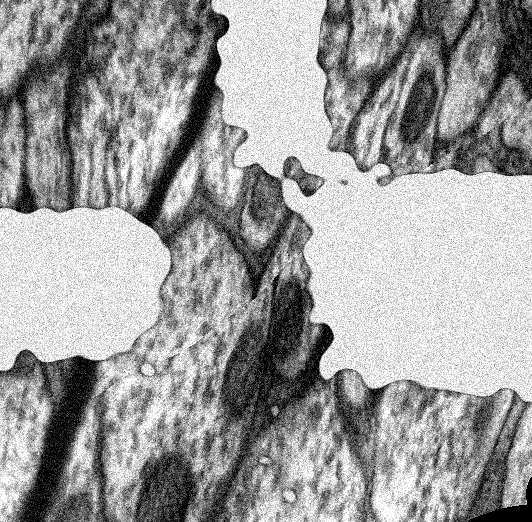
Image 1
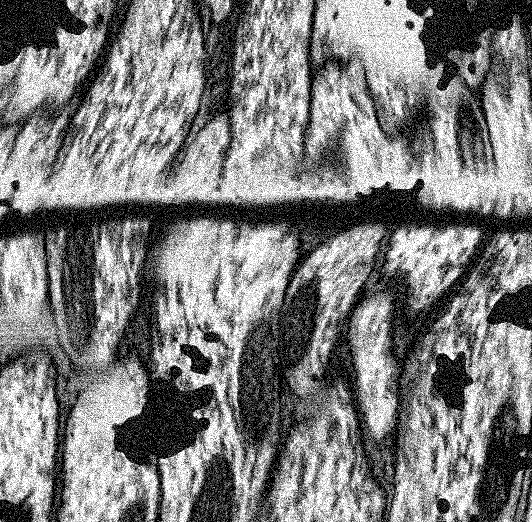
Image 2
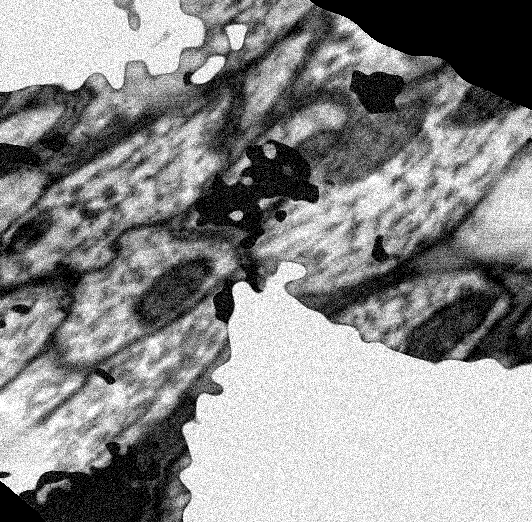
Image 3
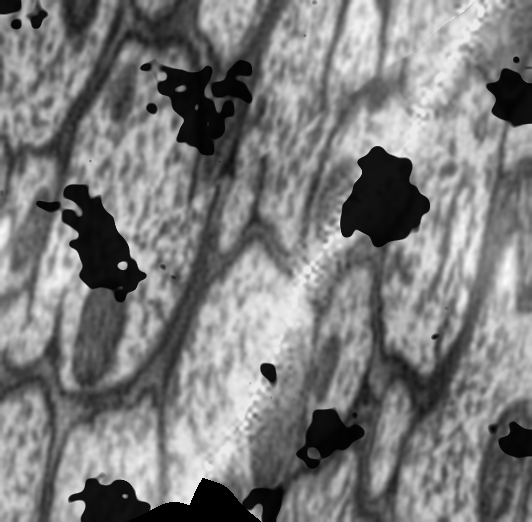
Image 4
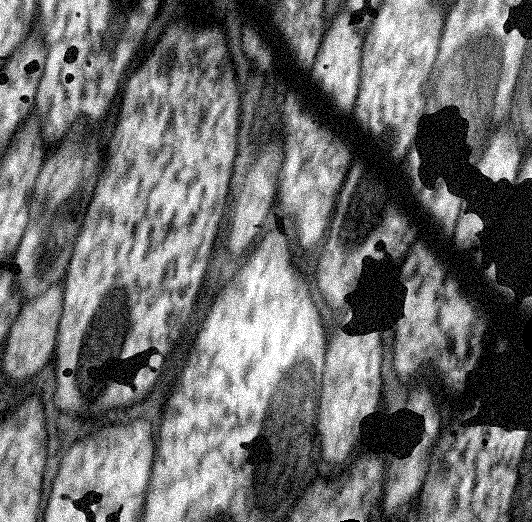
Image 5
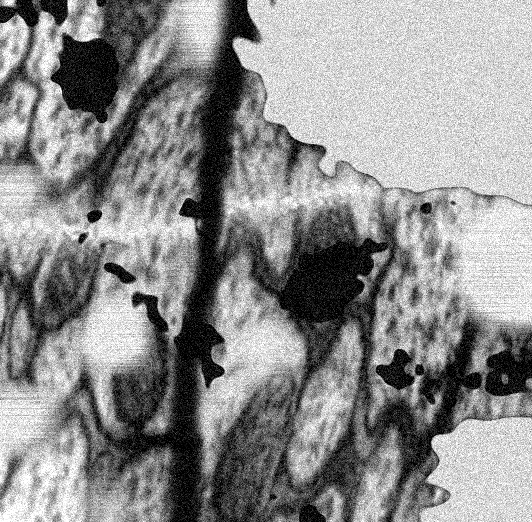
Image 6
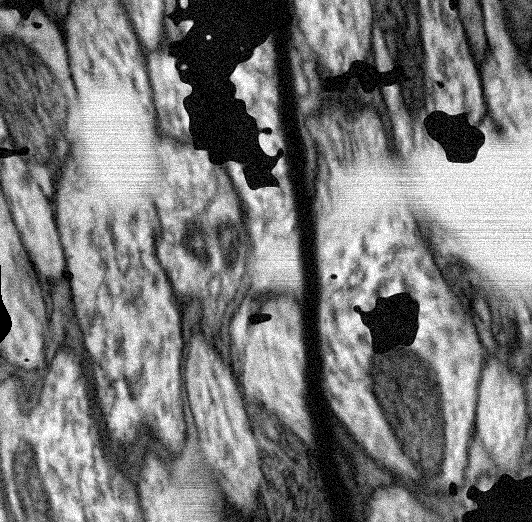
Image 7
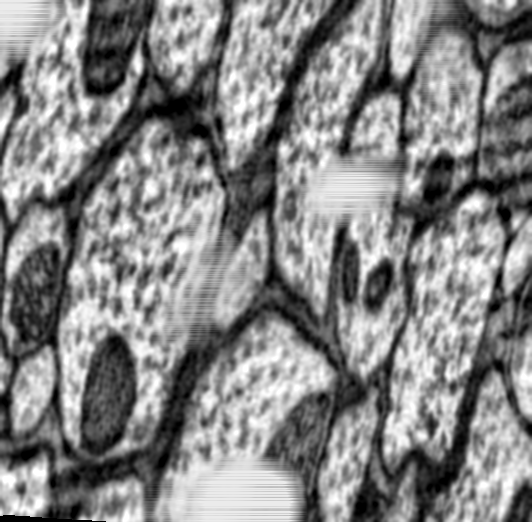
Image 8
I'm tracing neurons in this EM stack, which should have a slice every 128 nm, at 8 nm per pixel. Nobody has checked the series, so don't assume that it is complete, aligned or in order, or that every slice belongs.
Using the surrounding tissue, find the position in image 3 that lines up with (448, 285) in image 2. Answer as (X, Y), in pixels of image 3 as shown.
(170, 129)

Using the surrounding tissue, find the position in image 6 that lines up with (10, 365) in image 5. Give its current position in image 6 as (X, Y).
(34, 370)

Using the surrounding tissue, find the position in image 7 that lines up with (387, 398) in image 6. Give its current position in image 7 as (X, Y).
(165, 388)

